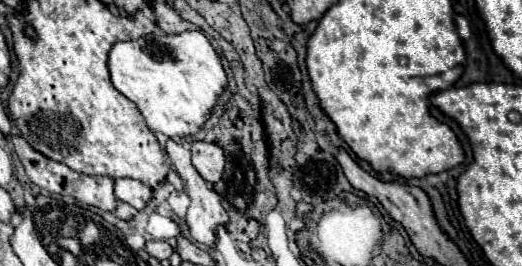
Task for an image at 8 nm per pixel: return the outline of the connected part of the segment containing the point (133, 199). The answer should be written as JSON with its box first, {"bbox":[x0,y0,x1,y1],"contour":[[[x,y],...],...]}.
{"bbox":[114,178,152,210],"contour":[[[118,178],[114,180],[114,196],[136,210],[142,210],[152,196],[152,188],[134,178]]]}

